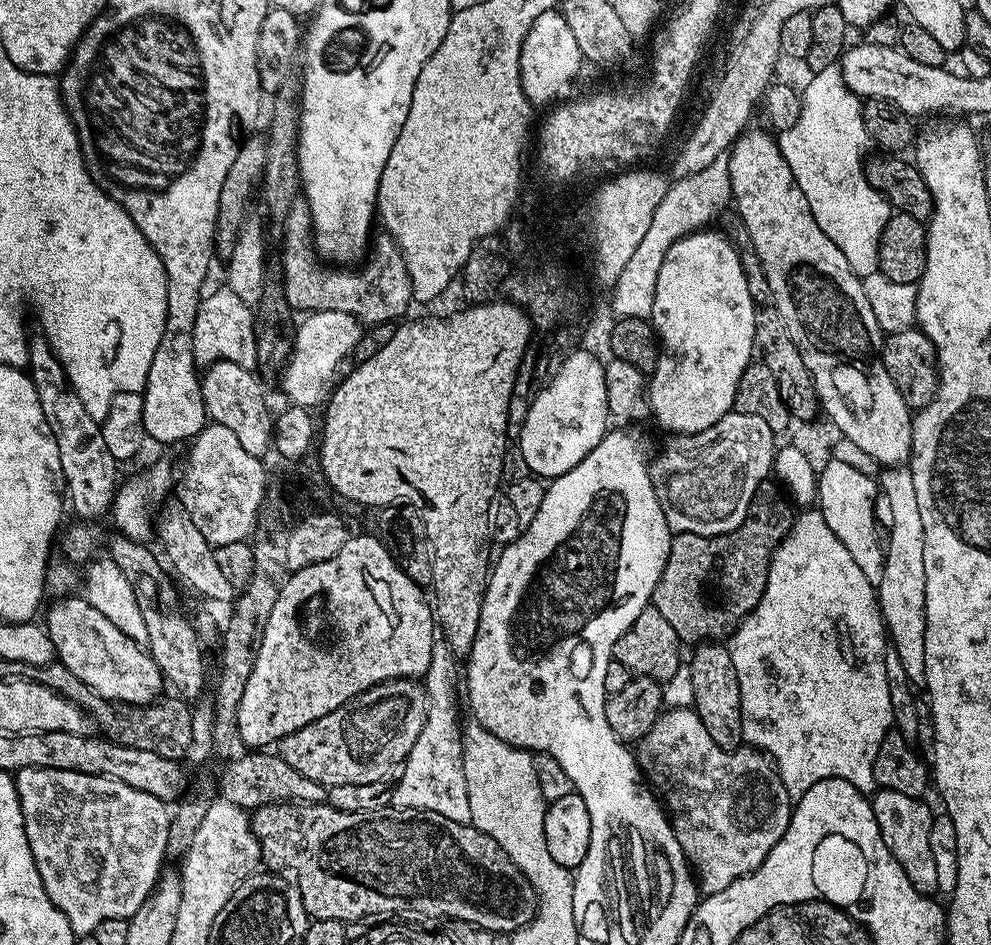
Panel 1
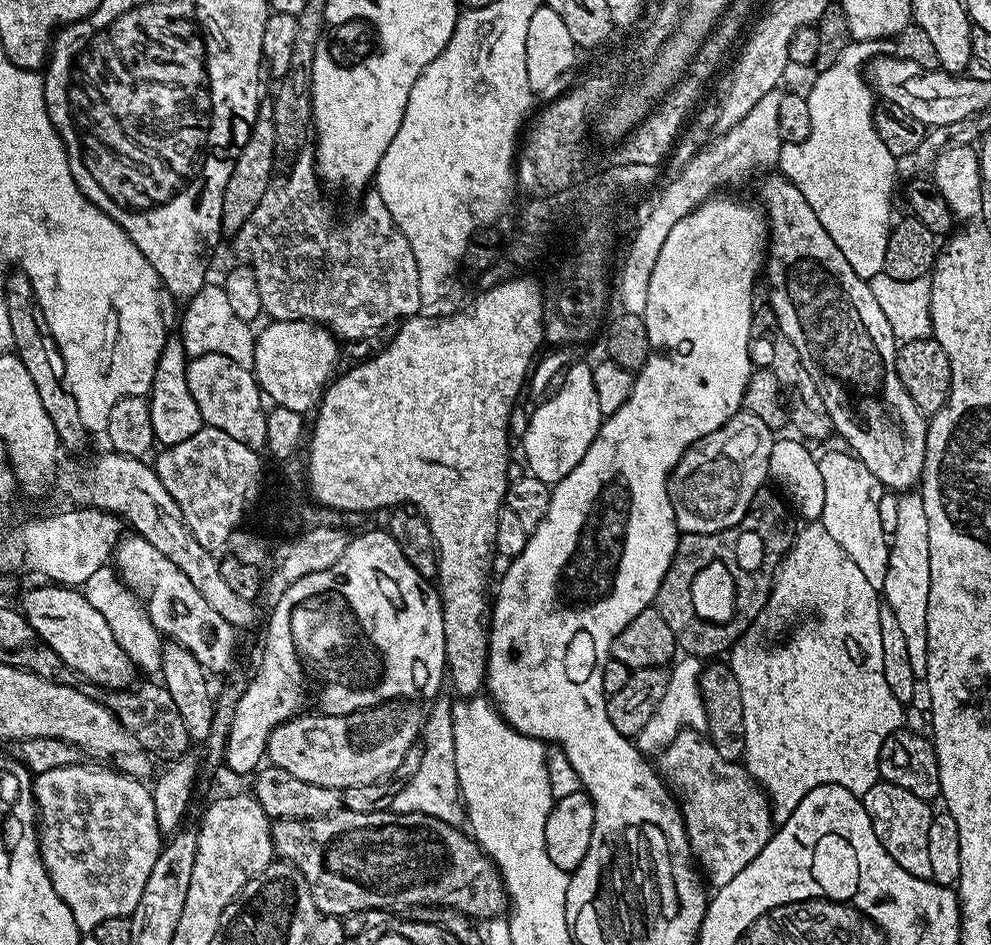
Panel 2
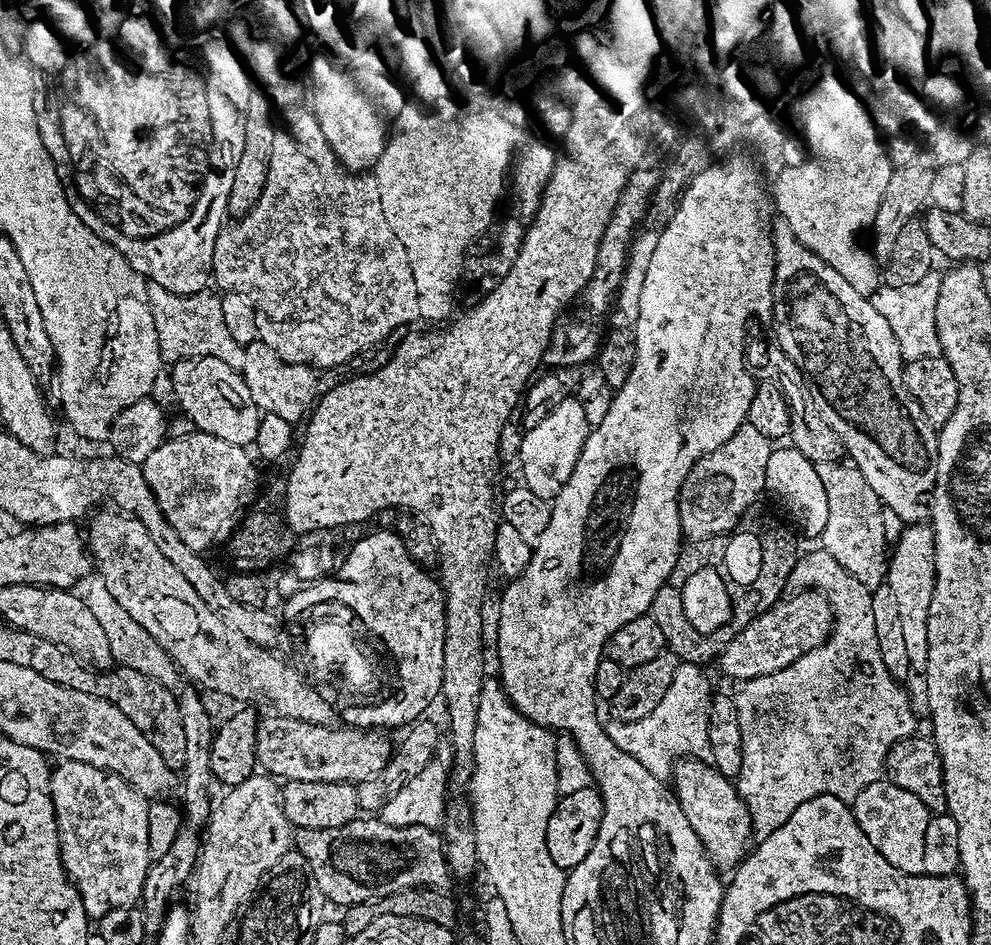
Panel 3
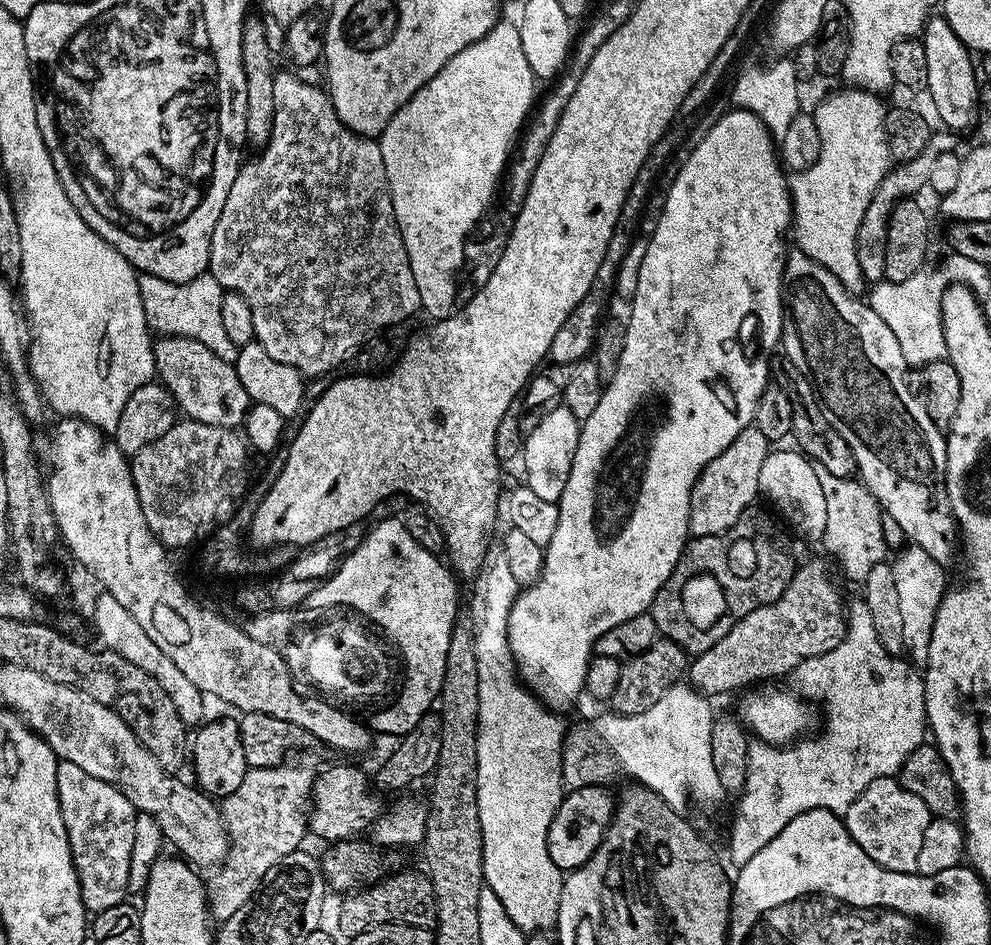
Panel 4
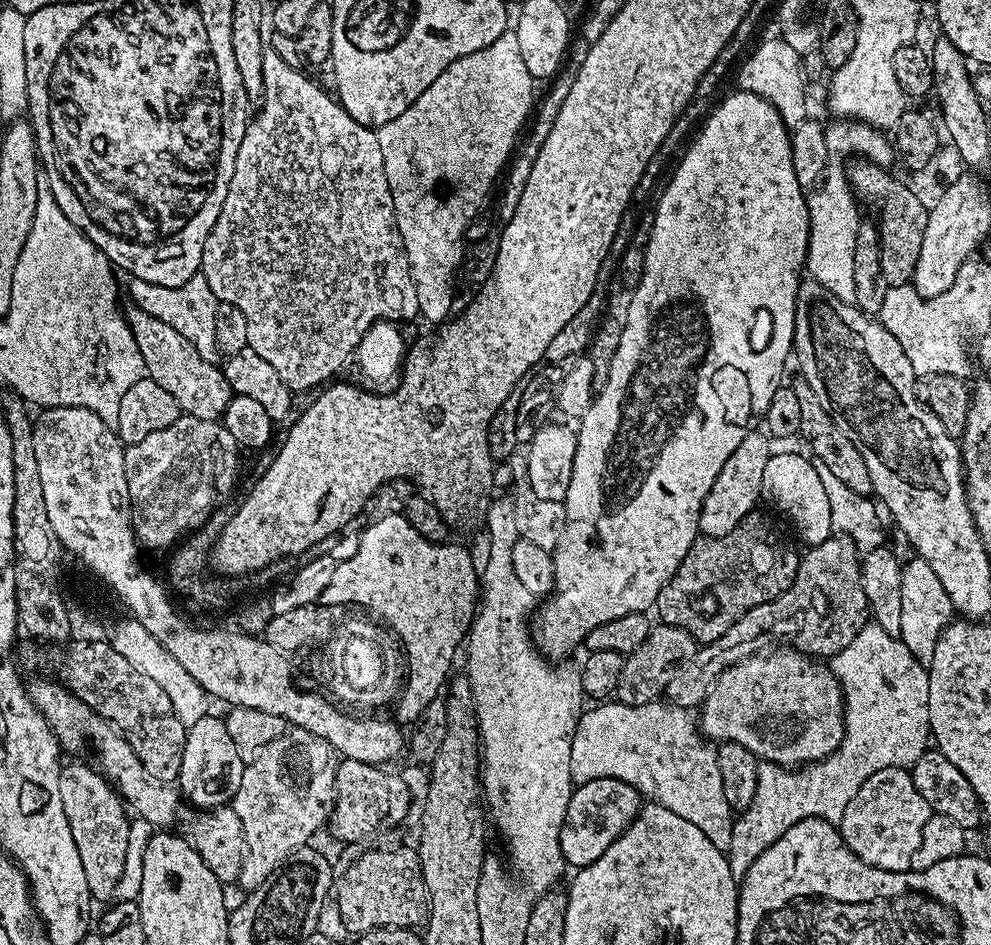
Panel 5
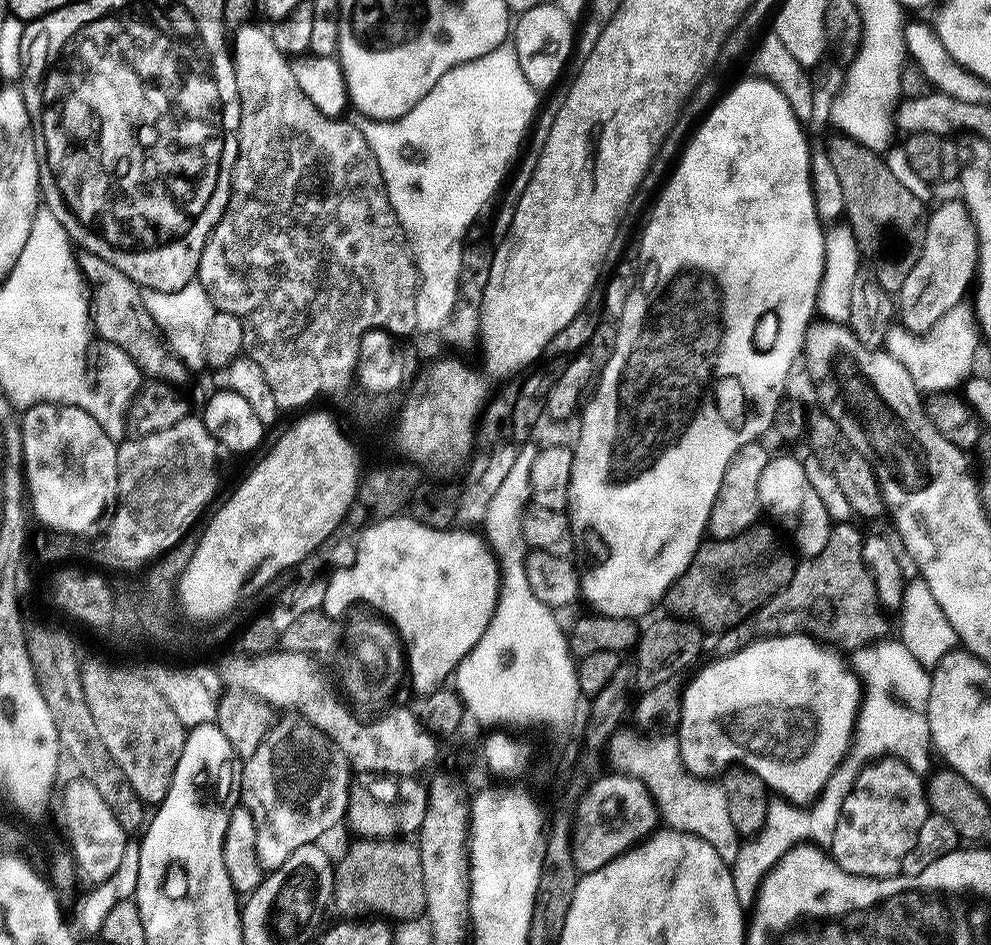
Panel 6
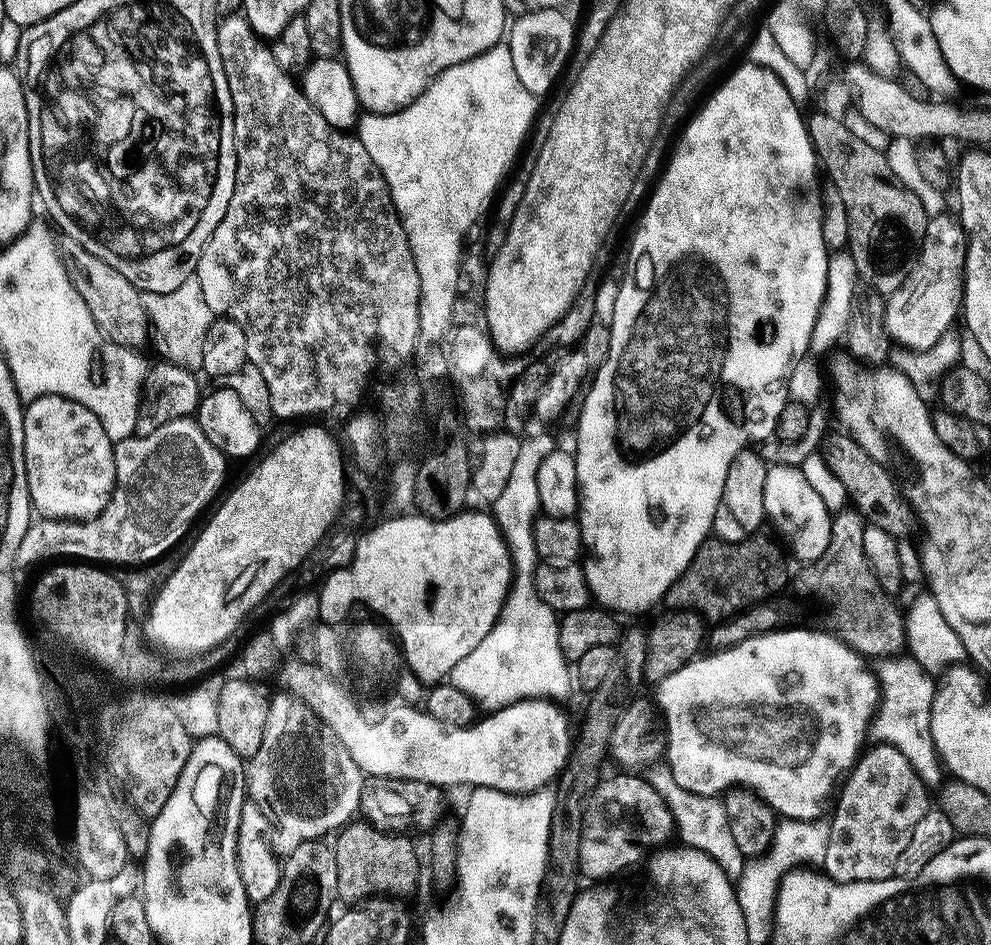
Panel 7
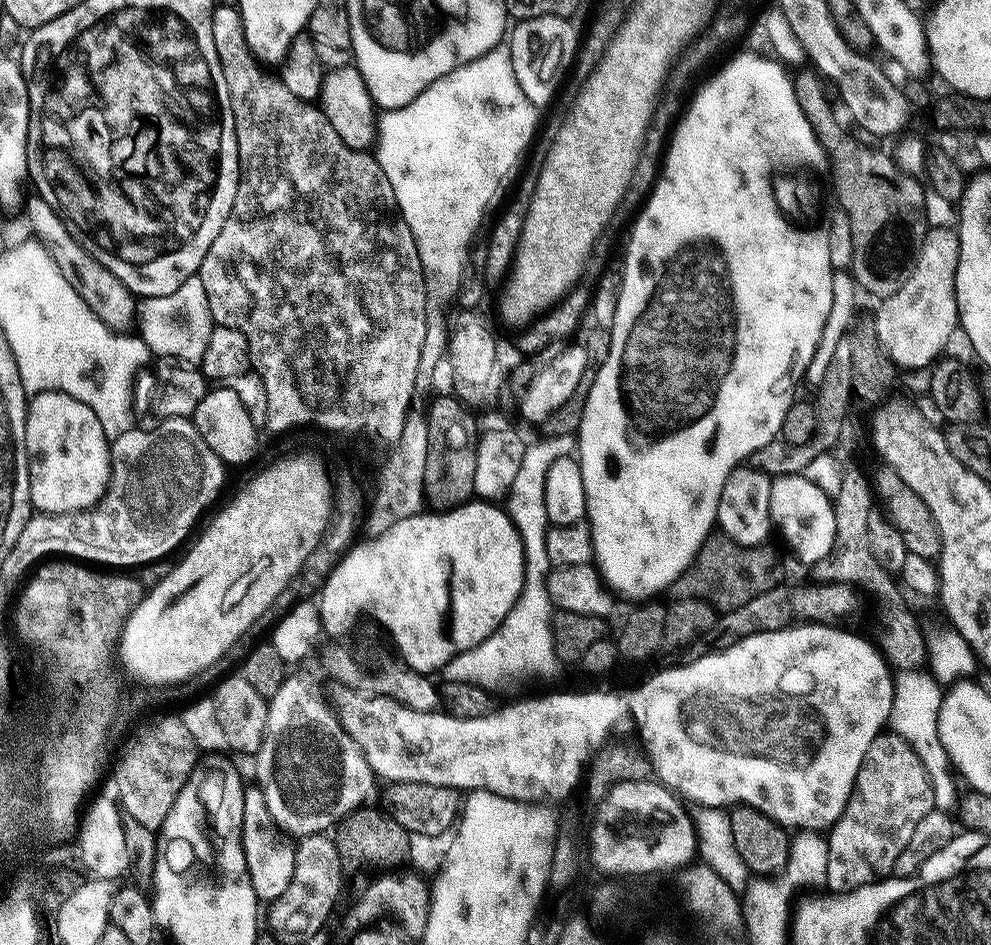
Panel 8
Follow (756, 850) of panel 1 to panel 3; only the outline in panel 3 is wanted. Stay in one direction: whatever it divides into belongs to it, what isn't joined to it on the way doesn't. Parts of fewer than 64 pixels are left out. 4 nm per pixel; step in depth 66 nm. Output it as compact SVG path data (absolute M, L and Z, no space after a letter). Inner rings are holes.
M700 758L679 759L674 765L675 778L676 801L682 806L682 814L686 814L686 822L690 822L694 834L698 834L704 853L717 869L735 869L748 855L754 840L752 819L744 799L736 792L735 783Z

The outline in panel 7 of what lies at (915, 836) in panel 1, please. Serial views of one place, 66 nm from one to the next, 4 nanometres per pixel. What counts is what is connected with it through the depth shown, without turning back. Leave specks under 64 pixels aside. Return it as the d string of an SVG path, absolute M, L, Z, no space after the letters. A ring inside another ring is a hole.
M879 744L857 759L854 767L843 781L844 789L836 802L836 813L832 816L832 829L828 832L828 849L824 852L823 869L833 880L854 882L855 880L890 880L897 875L896 863L902 858L902 850L910 846L914 826L930 811L929 789L920 781L910 762L892 744Z

